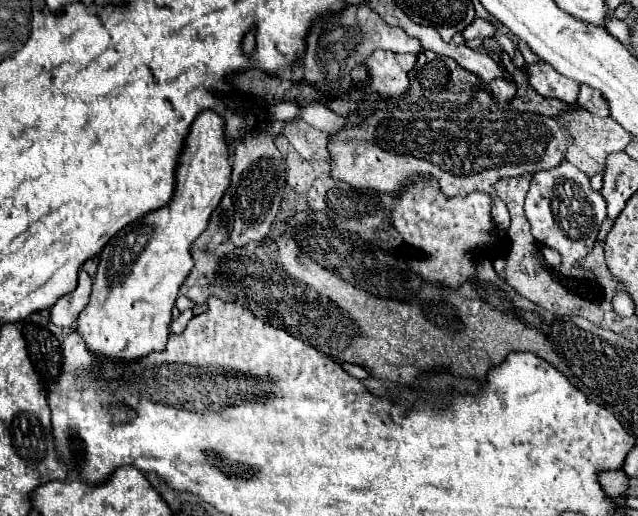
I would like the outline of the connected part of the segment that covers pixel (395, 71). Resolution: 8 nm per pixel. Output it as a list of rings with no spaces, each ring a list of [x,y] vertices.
[[[375,51],[367,61],[367,71],[371,81],[363,87],[365,91],[375,91],[387,99],[399,97],[407,91],[407,73],[417,63],[417,55],[411,53],[391,53]]]

